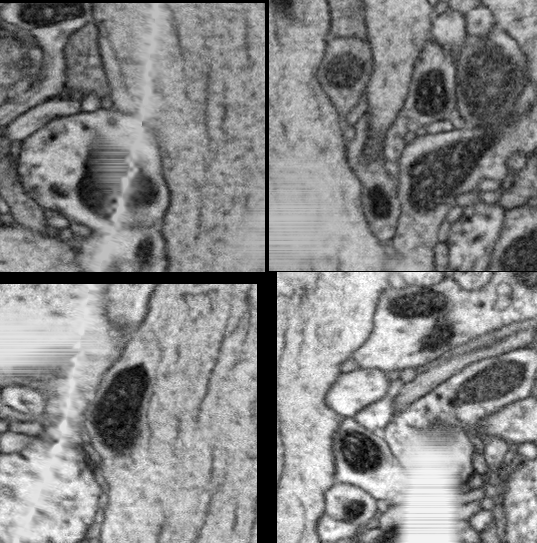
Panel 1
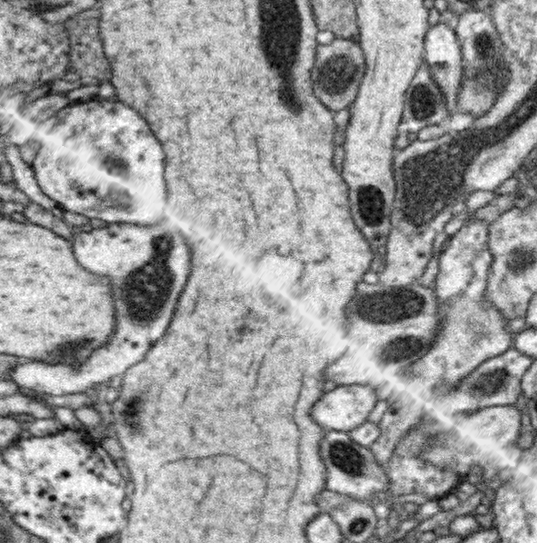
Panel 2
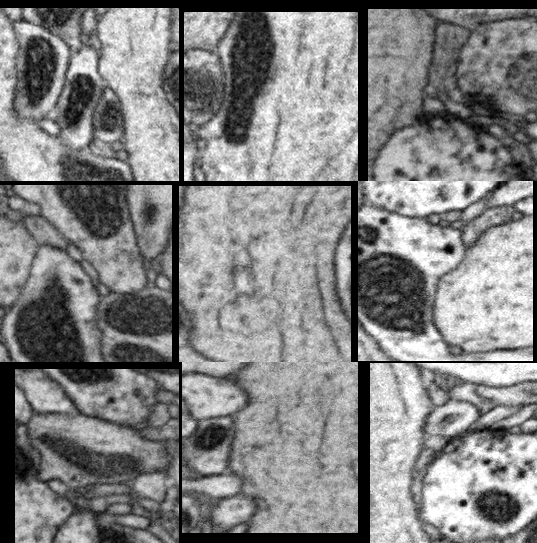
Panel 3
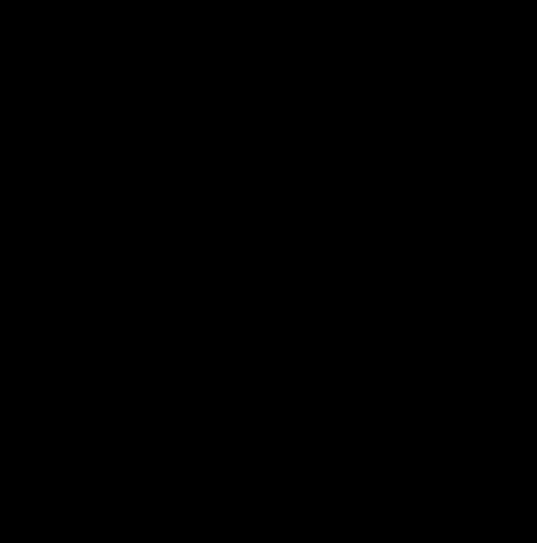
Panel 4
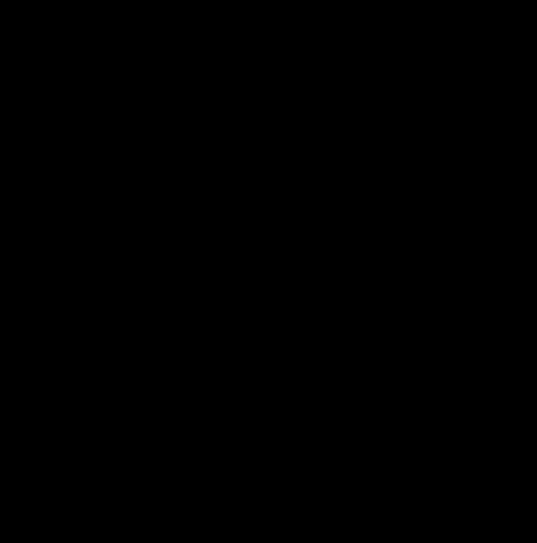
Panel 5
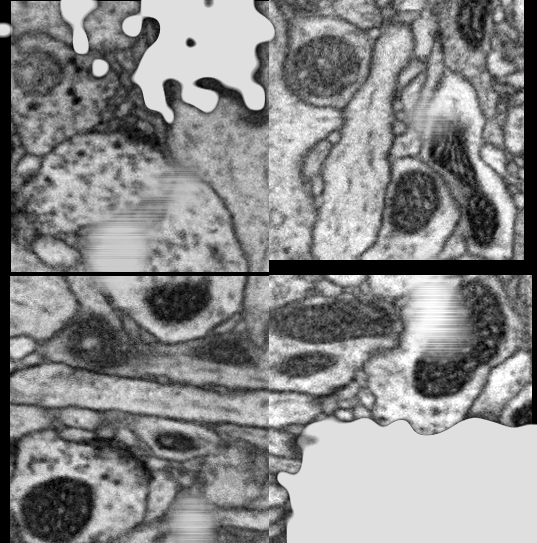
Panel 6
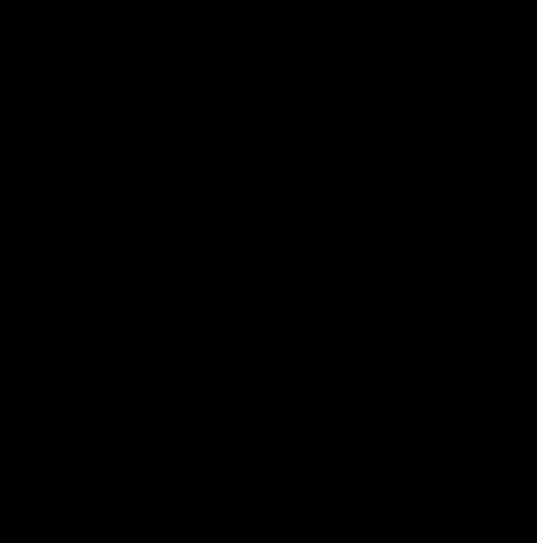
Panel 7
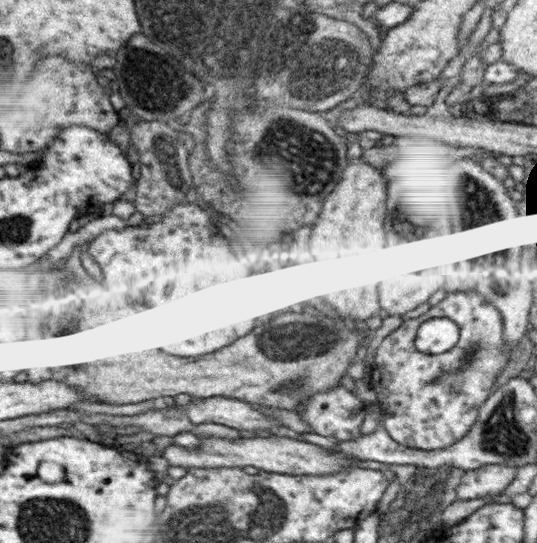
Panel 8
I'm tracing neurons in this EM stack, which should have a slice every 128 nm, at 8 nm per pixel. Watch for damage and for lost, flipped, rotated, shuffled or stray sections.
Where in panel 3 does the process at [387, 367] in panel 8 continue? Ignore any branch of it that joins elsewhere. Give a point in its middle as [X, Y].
[49, 330]

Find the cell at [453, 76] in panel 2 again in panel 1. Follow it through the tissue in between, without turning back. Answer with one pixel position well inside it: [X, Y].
[450, 29]

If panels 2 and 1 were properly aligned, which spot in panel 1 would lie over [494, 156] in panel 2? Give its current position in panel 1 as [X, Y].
[502, 151]

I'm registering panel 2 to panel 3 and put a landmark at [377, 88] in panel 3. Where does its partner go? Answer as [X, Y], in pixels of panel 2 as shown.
[163, 75]

